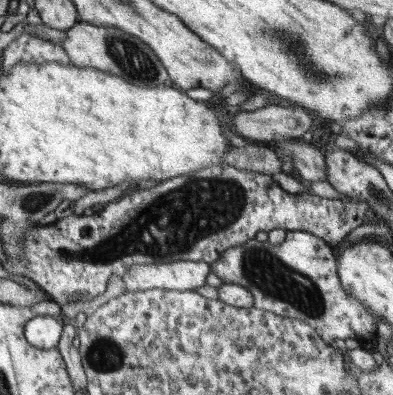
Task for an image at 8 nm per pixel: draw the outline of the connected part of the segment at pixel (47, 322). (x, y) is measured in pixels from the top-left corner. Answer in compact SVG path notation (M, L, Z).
M35 316L25 324L23 336L33 348L53 350L61 340L61 330L63 330L63 324L59 318Z

